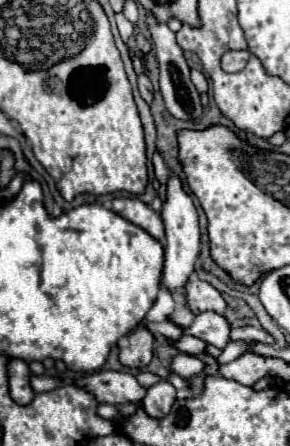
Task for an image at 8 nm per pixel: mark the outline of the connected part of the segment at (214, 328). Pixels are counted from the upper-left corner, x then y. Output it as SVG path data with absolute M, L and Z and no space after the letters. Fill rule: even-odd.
M202 312L202 314L194 316L192 324L182 328L182 332L196 336L216 348L224 348L230 342L230 324L224 316L220 316L216 312Z

